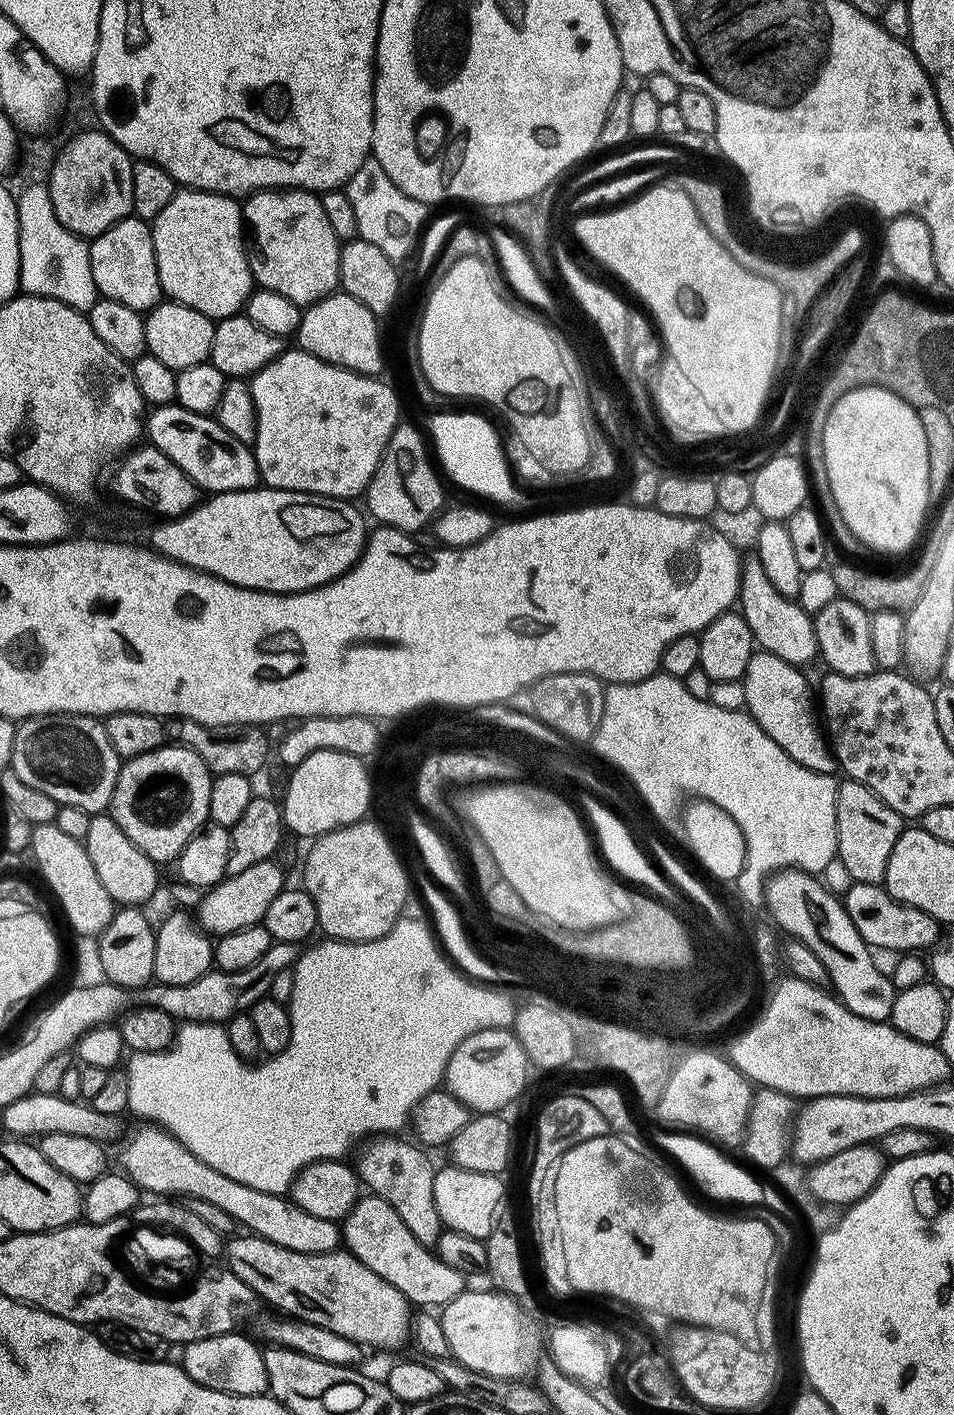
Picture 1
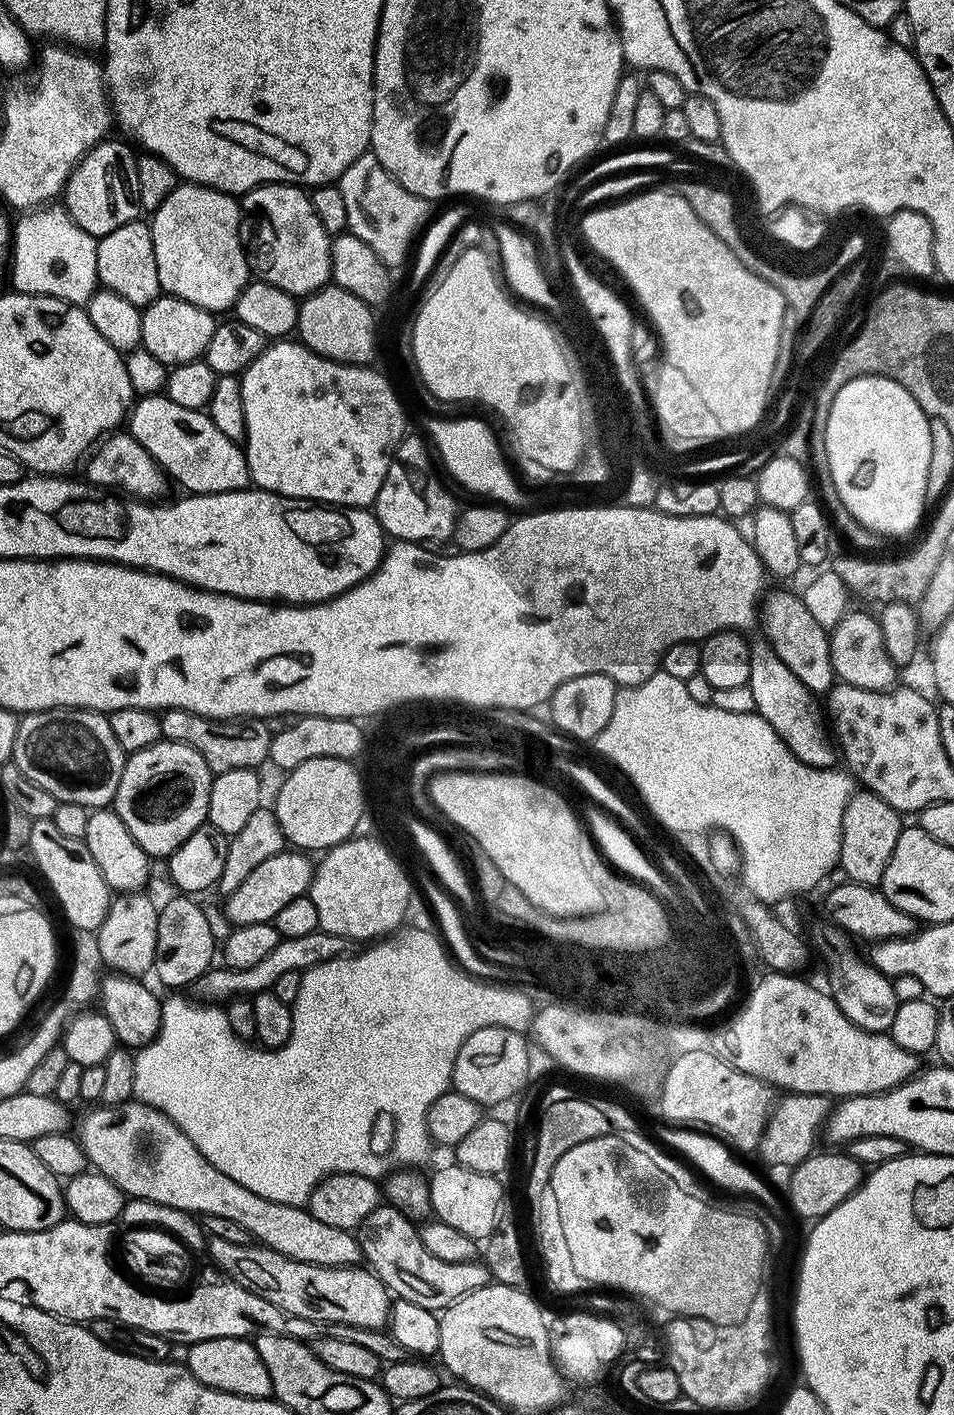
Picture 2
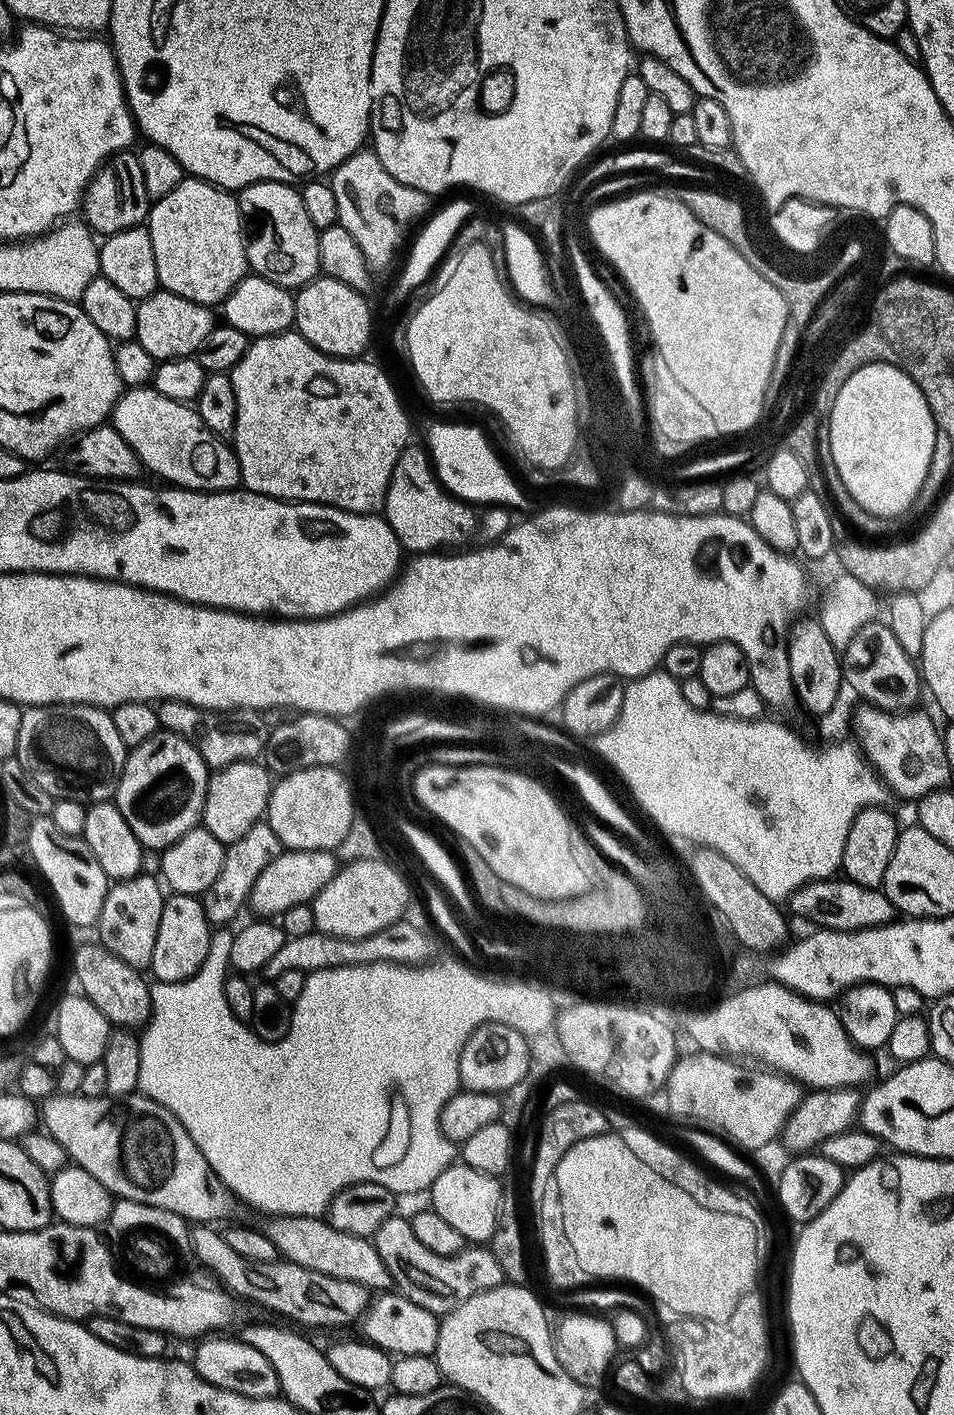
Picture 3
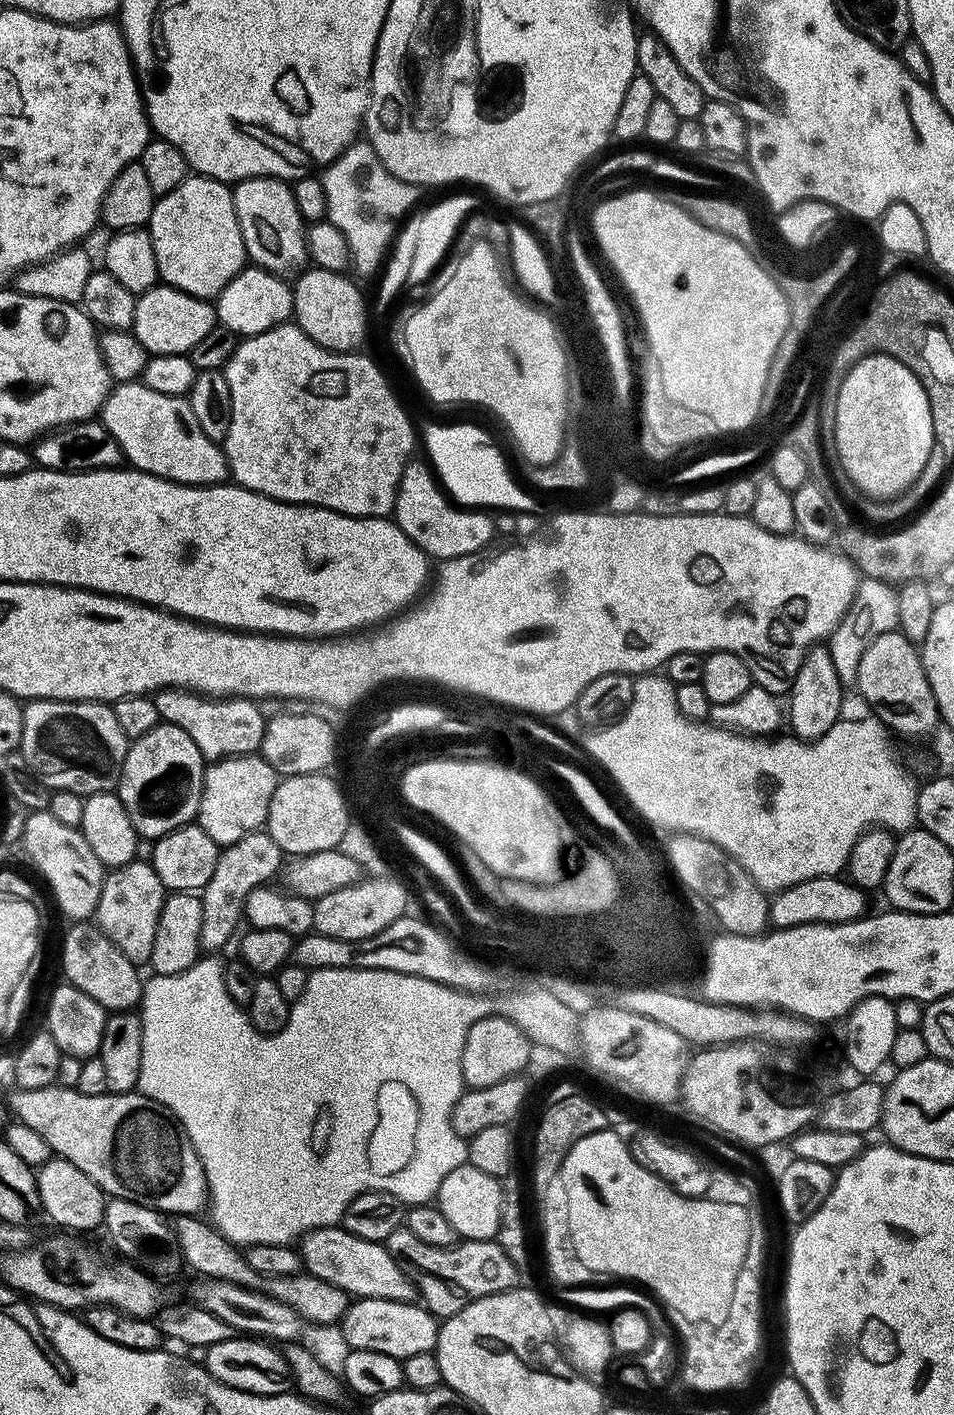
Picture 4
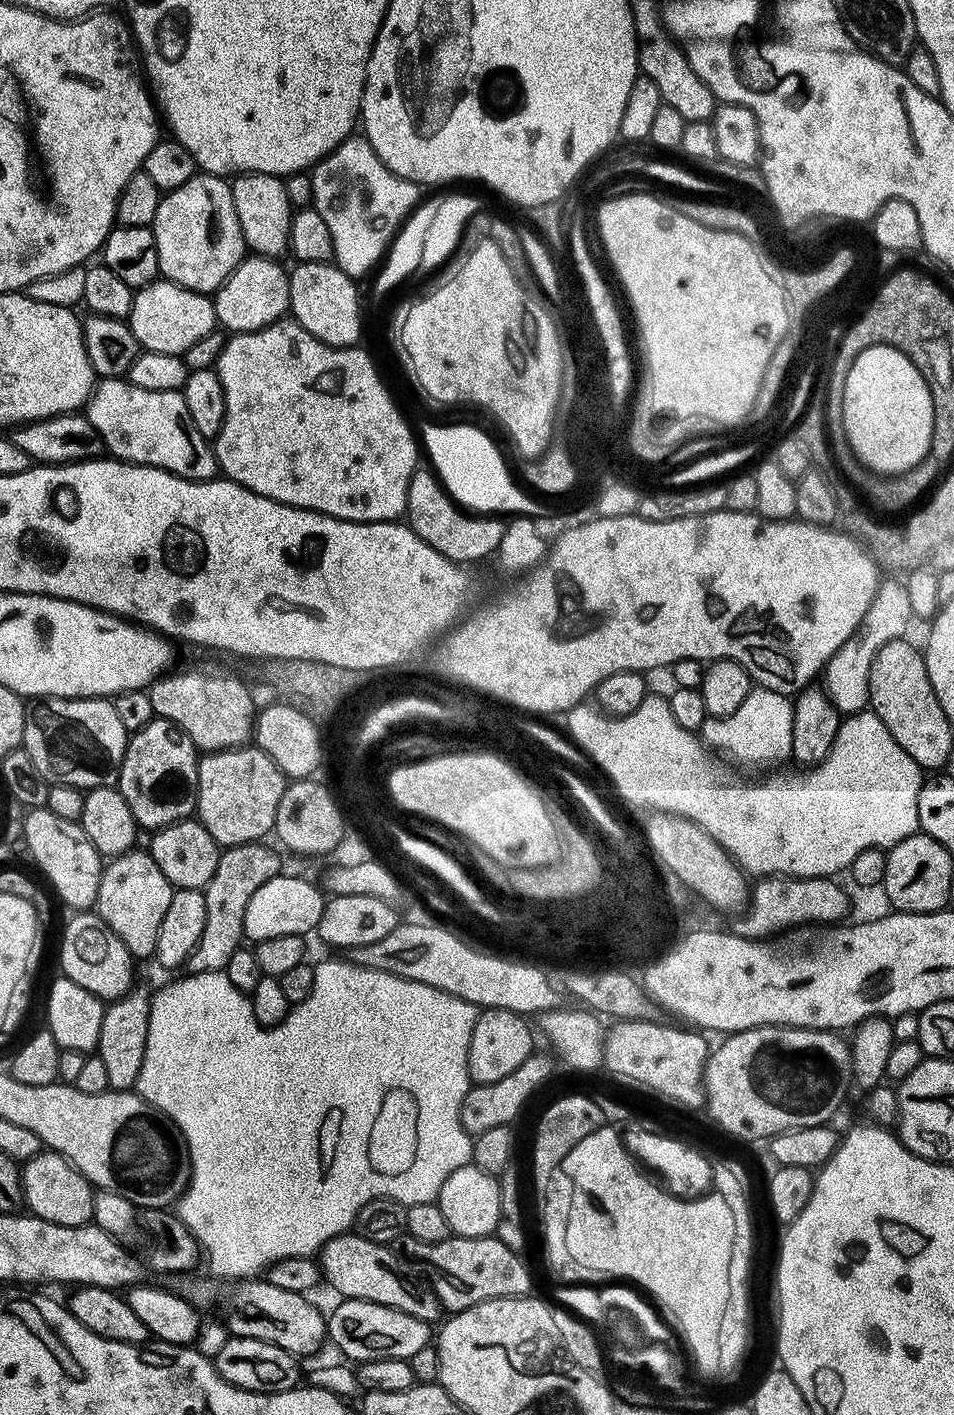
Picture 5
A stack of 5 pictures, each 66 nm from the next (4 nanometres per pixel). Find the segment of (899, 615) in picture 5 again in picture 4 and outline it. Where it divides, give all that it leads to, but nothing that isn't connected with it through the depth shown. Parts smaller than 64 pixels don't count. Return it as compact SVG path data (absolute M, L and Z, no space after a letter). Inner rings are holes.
M861 579L856 585L856 597L848 608L848 613L840 619L840 625L833 630L826 641L830 658L834 658L834 670L838 670L838 678L845 686L856 683L858 662L862 662L862 654L866 646L883 632L891 632L899 622L897 589L883 580Z

